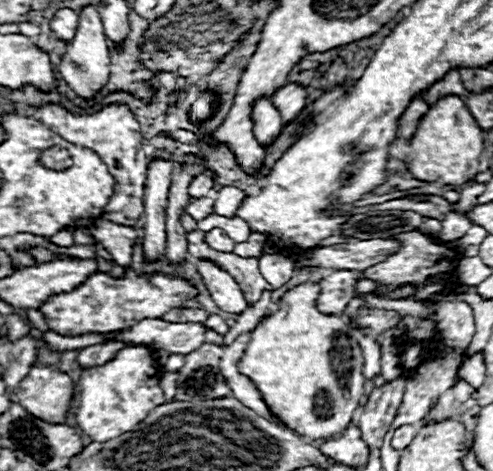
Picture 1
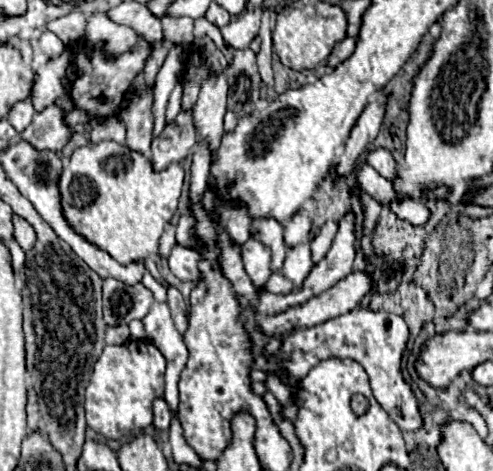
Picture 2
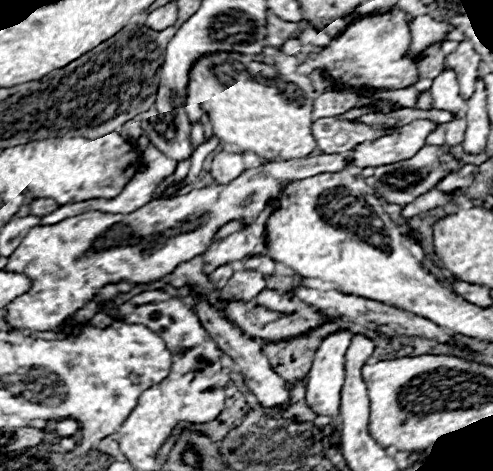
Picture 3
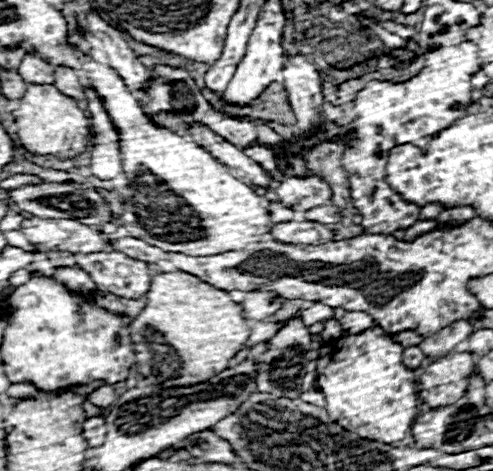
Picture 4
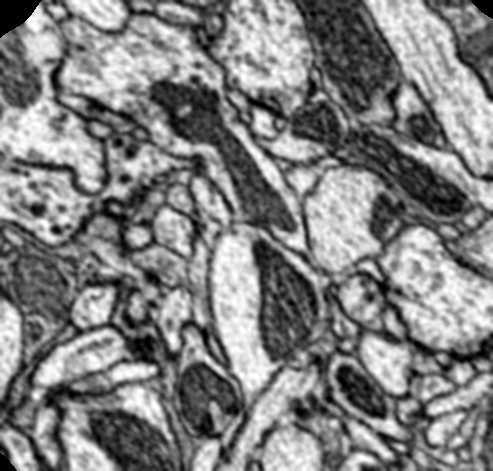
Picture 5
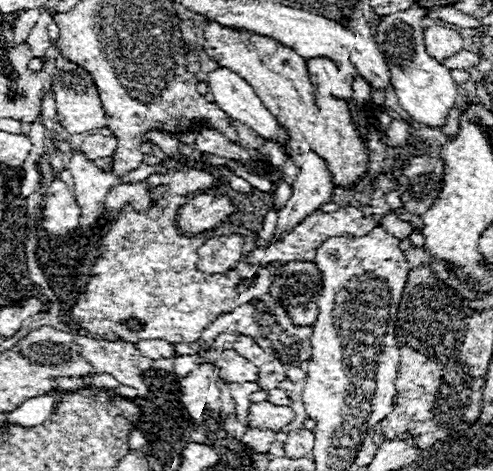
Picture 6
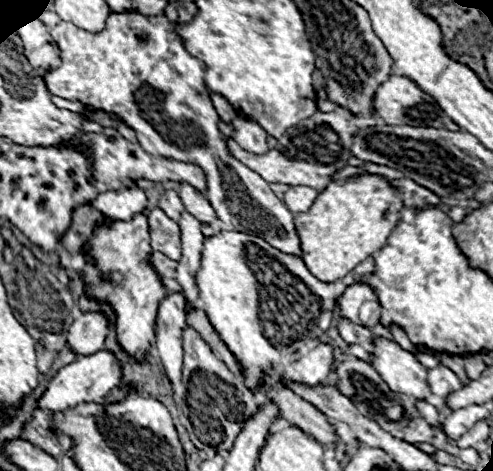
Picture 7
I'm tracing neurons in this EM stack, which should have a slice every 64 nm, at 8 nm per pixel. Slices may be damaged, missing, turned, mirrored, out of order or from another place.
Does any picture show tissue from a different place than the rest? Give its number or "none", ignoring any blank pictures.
6

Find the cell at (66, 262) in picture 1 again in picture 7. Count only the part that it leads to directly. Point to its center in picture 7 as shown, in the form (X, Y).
(75, 0)

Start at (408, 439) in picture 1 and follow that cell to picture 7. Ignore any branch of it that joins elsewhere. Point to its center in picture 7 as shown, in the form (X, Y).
(489, 191)

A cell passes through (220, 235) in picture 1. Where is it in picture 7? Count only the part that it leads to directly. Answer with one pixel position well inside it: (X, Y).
(197, 203)

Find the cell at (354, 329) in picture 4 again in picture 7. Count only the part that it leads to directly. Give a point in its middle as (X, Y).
(223, 107)

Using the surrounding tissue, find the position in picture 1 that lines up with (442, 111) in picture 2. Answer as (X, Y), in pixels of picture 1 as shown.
(338, 9)

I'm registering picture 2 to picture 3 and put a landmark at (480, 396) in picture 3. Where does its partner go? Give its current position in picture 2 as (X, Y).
(474, 66)

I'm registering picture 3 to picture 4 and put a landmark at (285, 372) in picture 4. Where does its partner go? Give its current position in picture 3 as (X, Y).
(167, 118)

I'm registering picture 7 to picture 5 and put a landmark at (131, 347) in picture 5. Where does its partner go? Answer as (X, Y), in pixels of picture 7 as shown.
(135, 358)

